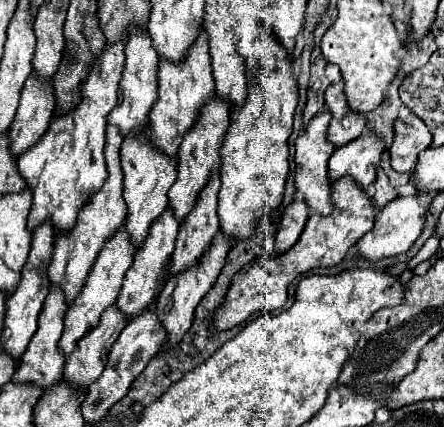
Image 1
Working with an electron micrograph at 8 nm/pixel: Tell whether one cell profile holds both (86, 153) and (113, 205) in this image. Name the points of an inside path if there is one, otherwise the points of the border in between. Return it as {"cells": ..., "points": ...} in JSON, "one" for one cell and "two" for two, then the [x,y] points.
{"cells":"two","points":[[77,222],[79,211],[89,204],[89,201],[95,196],[95,193],[99,192],[99,189],[105,184],[108,177],[104,154],[108,125]]}

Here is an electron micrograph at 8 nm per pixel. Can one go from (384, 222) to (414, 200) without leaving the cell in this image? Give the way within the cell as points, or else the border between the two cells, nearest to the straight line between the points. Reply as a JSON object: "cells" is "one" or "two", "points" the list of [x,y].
{"cells":"one","points":[[384,219]]}

